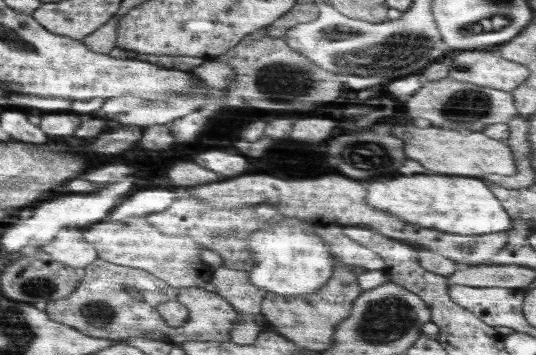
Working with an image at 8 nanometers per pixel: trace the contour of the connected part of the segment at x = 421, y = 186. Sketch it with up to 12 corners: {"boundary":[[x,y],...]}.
{"boundary":[[487,179],[363,183],[367,205],[427,229],[481,235],[511,217]]}

